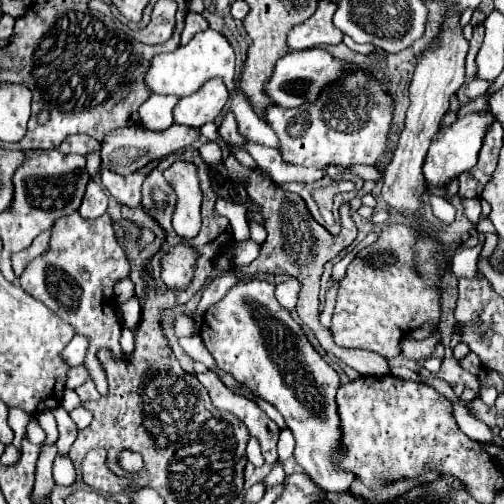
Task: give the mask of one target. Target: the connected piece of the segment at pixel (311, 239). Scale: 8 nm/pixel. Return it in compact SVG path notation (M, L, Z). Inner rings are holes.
M230 155L226 161L224 161L224 167L228 169L228 175L230 179L234 179L236 183L244 185L244 189L248 191L248 195L260 205L260 213L264 215L266 219L266 231L268 231L268 239L266 243L262 243L262 253L256 261L252 261L248 267L240 267L240 271L244 275L258 275L258 273L288 273L292 277L296 277L300 283L302 283L302 291L300 291L300 299L298 299L298 315L300 315L300 325L302 327L310 327L314 331L314 335L318 339L320 345L326 349L328 353L334 353L340 361L344 361L346 365L350 365L352 369L356 369L360 375L364 377L380 377L380 375L386 375L390 369L388 369L388 361L382 359L380 355L376 353L370 353L370 351L364 351L364 349L347 349L336 345L332 341L332 333L328 327L324 327L320 321L318 321L318 315L320 315L320 309L318 309L318 293L320 293L320 277L322 277L322 271L324 271L324 265L328 261L332 261L342 249L346 249L348 245L354 243L356 239L356 225L352 221L348 221L346 225L346 233L340 233L340 235L330 235L322 225L318 225L308 209L306 209L306 203L302 201L302 197L294 195L294 193L288 193L288 191L282 191L278 189L272 179L268 177L266 171L262 169L248 169L244 167L234 155Z

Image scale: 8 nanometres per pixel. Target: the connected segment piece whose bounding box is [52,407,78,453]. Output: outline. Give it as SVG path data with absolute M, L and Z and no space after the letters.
M64 407L52 409L52 415L56 417L58 431L60 431L60 437L58 437L58 453L68 453L70 445L74 443L74 439L78 435L78 429L76 429L74 421L70 419L70 415L68 415L68 411Z

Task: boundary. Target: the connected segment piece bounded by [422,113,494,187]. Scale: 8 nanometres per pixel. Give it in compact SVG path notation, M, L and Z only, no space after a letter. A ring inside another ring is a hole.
M468 113L464 117L458 117L458 121L454 121L448 127L444 125L432 139L432 145L430 145L426 161L424 161L422 175L424 175L426 185L428 187L448 185L448 181L452 181L456 175L472 169L478 161L478 151L482 147L482 139L492 121L494 121L492 113Z

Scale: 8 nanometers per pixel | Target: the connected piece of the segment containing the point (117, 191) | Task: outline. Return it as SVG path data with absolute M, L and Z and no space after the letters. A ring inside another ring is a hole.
M102 169L100 173L102 186L120 203L130 209L138 207L140 201L140 185L146 179L146 175L140 173L130 173L130 175L116 175L108 169Z

